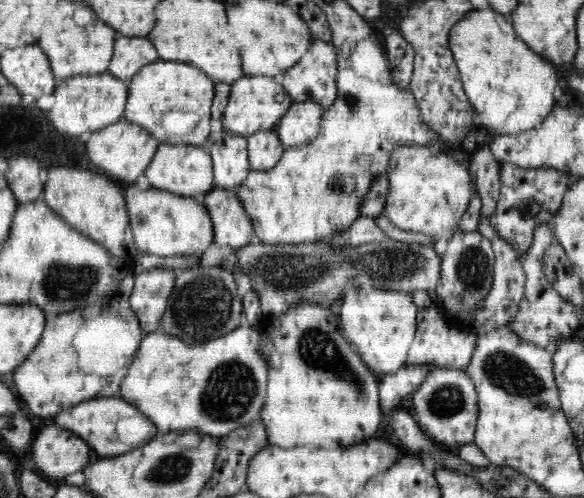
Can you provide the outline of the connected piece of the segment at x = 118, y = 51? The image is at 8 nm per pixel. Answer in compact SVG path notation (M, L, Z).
M119 35L114 42L109 73L119 80L128 82L141 68L157 60L157 49L146 37Z

